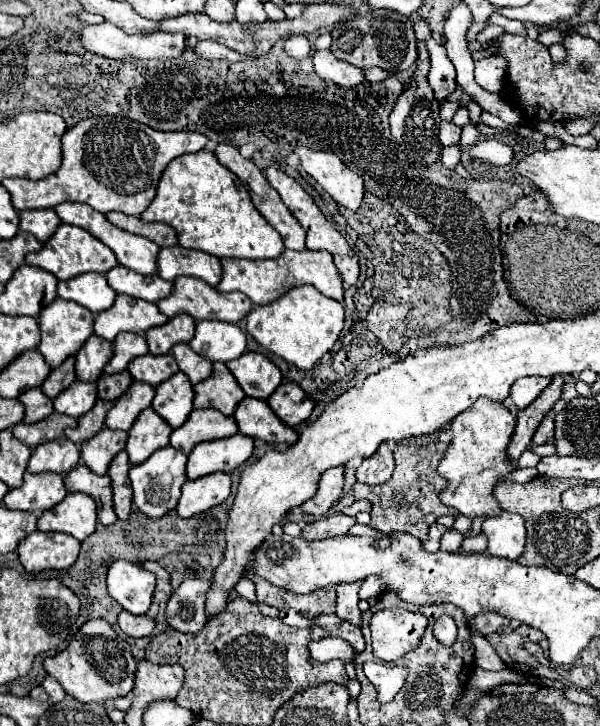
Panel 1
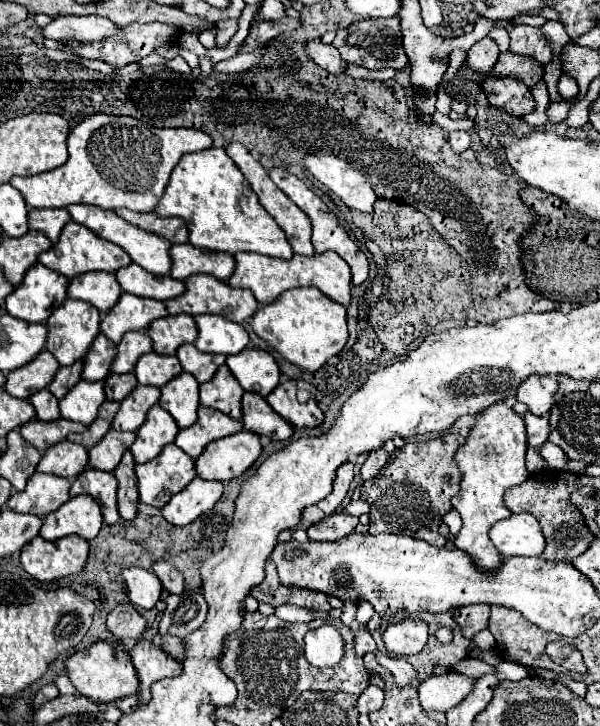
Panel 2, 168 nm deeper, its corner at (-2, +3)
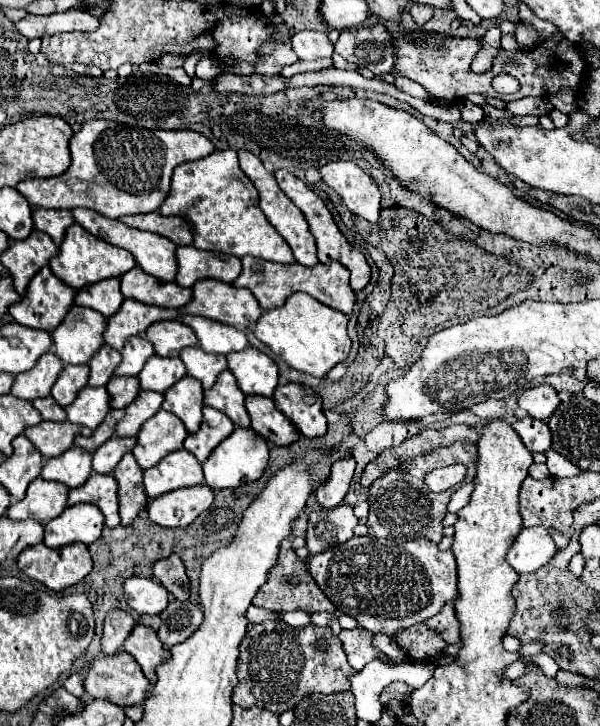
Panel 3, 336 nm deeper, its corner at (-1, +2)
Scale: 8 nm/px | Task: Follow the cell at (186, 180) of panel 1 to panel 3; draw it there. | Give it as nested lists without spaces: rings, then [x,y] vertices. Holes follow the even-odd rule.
[[[215,151],[197,163],[183,163],[171,179],[171,191],[159,209],[161,215],[181,215],[189,221],[193,246],[203,251],[227,255],[251,255],[273,263],[295,263],[293,251],[285,239],[271,227],[259,209],[259,195],[253,183],[239,169],[235,151]]]

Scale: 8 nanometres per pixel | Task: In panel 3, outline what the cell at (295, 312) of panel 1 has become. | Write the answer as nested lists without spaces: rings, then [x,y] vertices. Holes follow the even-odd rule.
[[[293,293],[285,305],[269,309],[261,315],[255,325],[255,337],[269,345],[271,351],[279,355],[289,367],[323,379],[337,363],[343,363],[349,355],[351,339],[347,335],[347,321],[347,315],[321,305],[321,301],[313,299],[311,295]]]

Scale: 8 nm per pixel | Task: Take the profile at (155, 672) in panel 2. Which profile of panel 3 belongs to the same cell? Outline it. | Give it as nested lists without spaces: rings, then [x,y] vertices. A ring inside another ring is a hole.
[[[135,625],[131,635],[125,639],[123,649],[133,655],[133,659],[141,665],[145,677],[151,681],[151,685],[155,685],[155,667],[169,659],[169,651],[159,643],[157,633],[147,625]]]

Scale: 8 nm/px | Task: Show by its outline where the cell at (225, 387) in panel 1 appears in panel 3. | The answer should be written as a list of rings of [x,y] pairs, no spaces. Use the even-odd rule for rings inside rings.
[[[225,369],[217,377],[217,383],[205,391],[203,405],[225,413],[235,423],[235,427],[247,429],[251,423],[247,409],[245,409],[245,395],[239,389],[239,385],[237,385],[237,381],[229,369]]]

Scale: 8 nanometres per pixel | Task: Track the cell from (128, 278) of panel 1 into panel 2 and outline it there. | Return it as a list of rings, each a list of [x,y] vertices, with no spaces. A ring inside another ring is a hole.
[[[130,264],[126,268],[120,268],[116,272],[116,278],[120,282],[122,292],[130,292],[136,296],[146,296],[154,300],[170,300],[174,296],[180,296],[184,292],[184,282],[166,276],[154,276],[140,268],[138,264]]]

